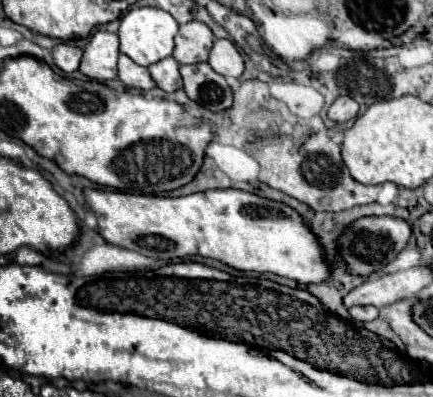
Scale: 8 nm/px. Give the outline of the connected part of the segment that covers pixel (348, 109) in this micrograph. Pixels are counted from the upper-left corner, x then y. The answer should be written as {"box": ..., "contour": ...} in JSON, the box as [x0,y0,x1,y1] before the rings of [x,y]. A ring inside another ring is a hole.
{"box":[328,96,358,124],"contour":[[[350,96],[336,98],[334,104],[328,110],[328,118],[334,120],[334,122],[338,122],[338,124],[356,118],[356,114],[358,114],[358,104]]]}

